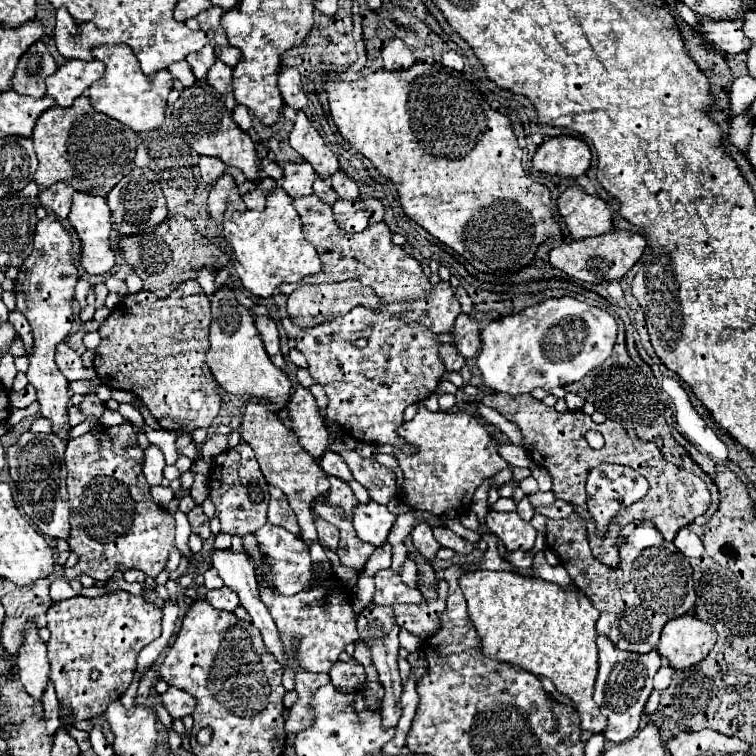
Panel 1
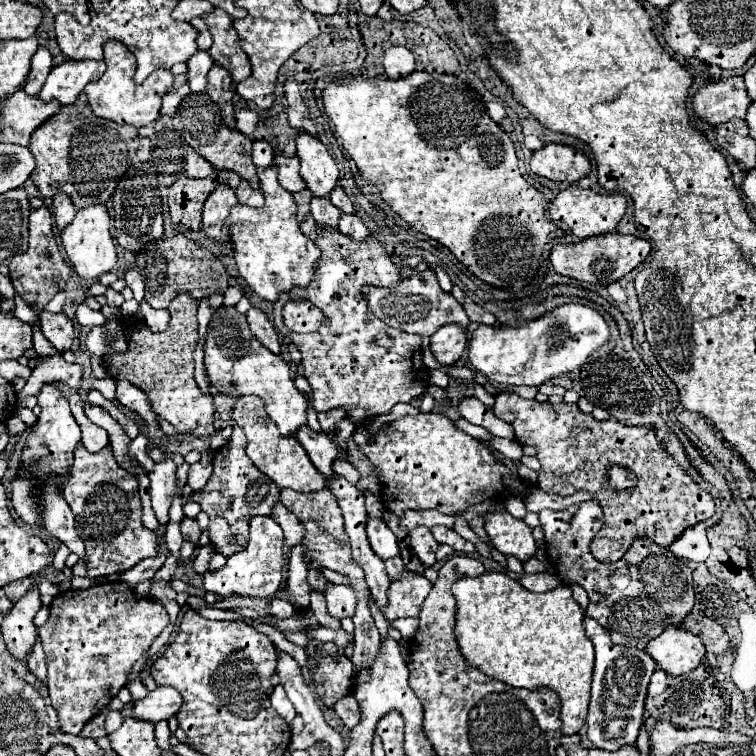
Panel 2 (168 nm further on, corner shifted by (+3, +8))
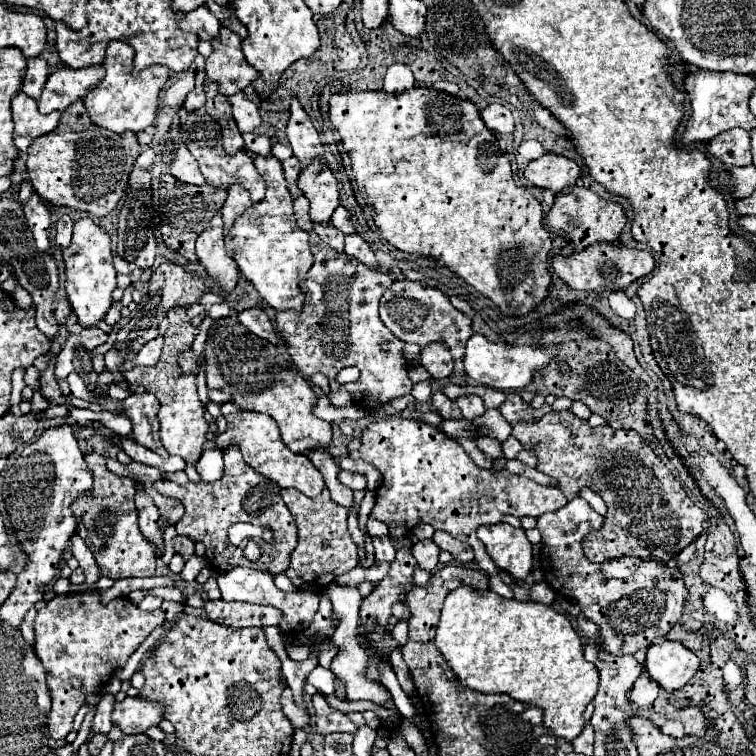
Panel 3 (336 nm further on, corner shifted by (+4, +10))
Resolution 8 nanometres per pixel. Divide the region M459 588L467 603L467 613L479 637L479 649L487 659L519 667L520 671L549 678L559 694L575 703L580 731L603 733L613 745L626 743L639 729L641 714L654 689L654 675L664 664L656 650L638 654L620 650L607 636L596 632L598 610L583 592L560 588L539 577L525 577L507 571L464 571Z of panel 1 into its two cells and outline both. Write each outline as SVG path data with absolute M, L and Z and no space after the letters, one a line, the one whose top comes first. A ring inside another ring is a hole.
M485 569L464 571L464 574L459 577L458 585L459 588L461 588L463 597L465 597L467 613L471 619L471 623L475 628L476 635L479 637L480 652L487 656L487 659L494 660L498 663L508 664L510 667L519 667L520 671L530 672L530 674L535 676L544 676L545 678L549 678L559 694L563 694L563 696L569 698L571 702L575 703L576 715L578 715L580 719L580 731L587 730L592 732L592 734L599 734L600 732L603 733L606 719L604 719L604 715L601 715L599 707L596 707L592 697L598 673L598 648L596 646L596 637L598 633L596 632L596 623L599 613L598 610L593 607L590 600L588 600L587 595L583 594L583 592L578 589L572 591L571 589L560 588L557 584L547 582L539 577L525 577L519 574L514 574L513 572L488 571Z
M598 634L596 637L598 648L598 673L592 693L596 707L606 719L603 736L613 745L626 743L633 738L639 729L641 714L654 689L654 675L664 664L656 650L648 654L638 654L620 650L607 636Z

